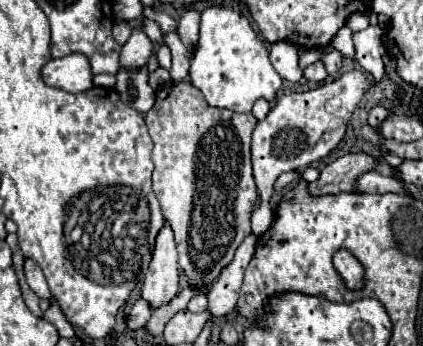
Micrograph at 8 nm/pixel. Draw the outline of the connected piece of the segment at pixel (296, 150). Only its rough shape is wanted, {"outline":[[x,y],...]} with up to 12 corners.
{"outline":[[353,69],[253,129],[261,199],[337,147],[373,85]]}

